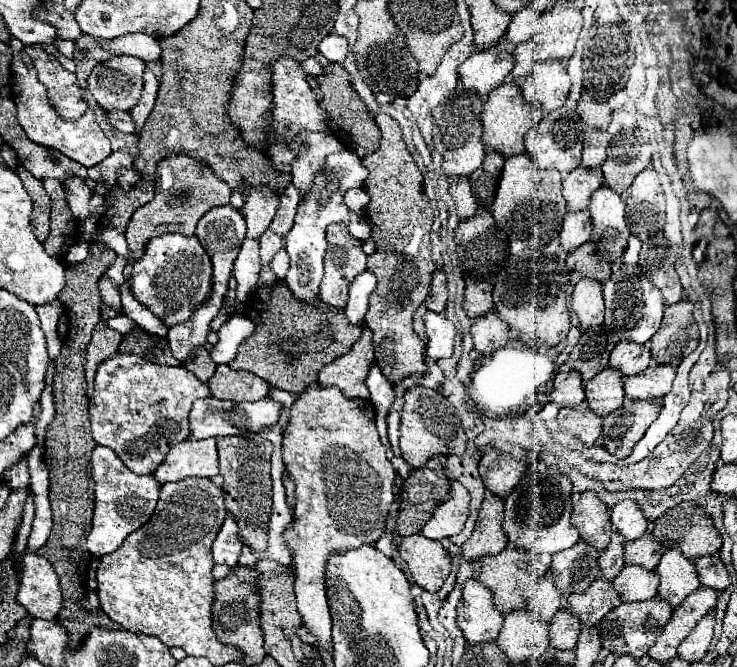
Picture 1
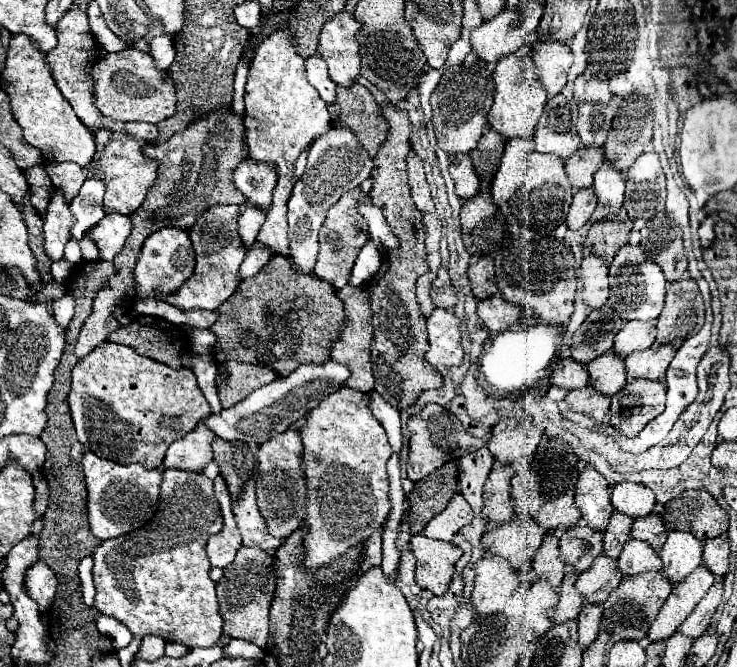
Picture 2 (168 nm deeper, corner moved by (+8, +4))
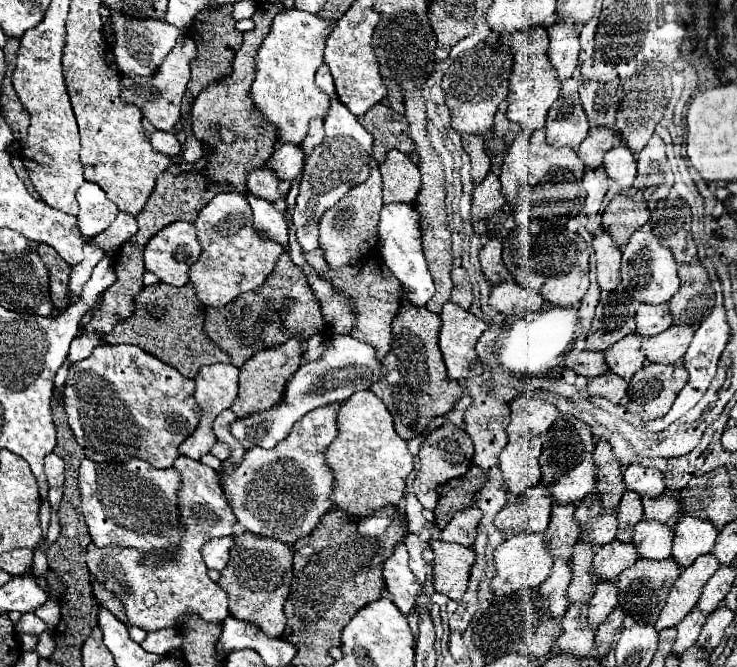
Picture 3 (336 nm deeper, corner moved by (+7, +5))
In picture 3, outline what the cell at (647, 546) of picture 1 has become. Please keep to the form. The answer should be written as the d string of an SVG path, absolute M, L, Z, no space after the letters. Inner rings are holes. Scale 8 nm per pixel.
M670 491L662 493L662 497L654 497L652 501L650 501L650 497L642 497L642 505L646 509L646 515L644 515L646 519L658 519L658 521L664 521L664 523L668 523L672 527L684 515L678 499Z

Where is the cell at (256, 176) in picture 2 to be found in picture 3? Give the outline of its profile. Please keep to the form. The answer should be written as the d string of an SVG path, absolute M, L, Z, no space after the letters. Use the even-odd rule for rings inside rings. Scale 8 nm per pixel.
M278 145L266 167L270 167L282 183L292 183L292 179L302 173L304 161L306 153L302 145Z

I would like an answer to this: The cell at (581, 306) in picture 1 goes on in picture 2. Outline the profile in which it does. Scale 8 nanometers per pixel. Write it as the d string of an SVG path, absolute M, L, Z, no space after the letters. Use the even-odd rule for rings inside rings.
M587 254L579 268L579 284L581 284L581 296L585 306L593 310L597 306L603 306L609 296L607 264L601 258Z

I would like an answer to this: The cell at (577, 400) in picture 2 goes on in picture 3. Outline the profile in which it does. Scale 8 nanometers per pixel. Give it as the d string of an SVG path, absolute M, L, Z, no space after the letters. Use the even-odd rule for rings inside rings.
M604 373L600 377L594 377L588 383L588 395L602 395L610 403L620 403L620 399L626 395L630 381L618 377L616 373Z

